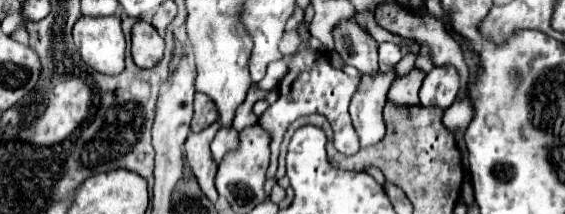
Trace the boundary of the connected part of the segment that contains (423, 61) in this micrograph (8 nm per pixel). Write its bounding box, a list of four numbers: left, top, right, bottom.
[414,47,433,73]

